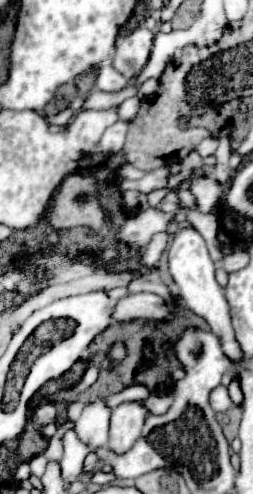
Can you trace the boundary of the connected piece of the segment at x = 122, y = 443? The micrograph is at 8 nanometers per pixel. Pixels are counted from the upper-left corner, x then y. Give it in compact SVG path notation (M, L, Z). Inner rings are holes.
M122 402L112 410L110 418L110 450L122 454L132 448L136 438L140 438L144 420L148 416L148 408L140 402Z

